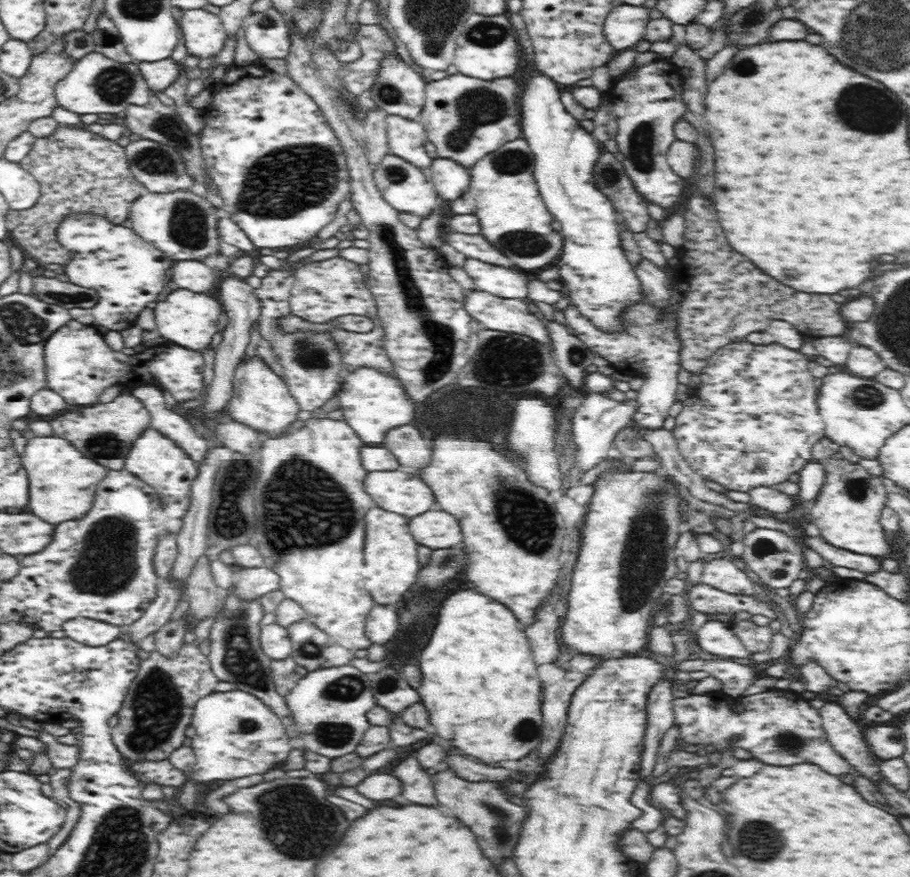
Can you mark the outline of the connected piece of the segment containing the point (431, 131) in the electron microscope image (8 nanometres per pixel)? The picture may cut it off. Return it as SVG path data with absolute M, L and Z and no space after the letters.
M461 73L430 82L425 86L425 103L419 120L440 159L455 160L469 169L482 156L523 136L518 126L521 123L518 82L514 78L474 79Z

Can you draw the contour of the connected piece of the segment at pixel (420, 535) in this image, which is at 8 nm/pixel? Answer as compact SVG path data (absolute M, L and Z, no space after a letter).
M442 509L428 510L410 519L409 529L422 547L450 548L463 539L458 519Z

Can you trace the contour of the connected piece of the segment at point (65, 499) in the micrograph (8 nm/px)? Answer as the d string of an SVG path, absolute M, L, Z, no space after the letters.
M36 436L28 440L24 454L20 454L29 478L30 510L32 514L53 525L84 516L94 502L98 482L108 474L104 466L86 458L81 450L58 436Z

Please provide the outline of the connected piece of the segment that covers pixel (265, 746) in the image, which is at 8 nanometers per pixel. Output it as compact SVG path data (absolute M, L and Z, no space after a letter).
M234 689L214 691L198 700L194 707L192 724L196 740L192 744L196 754L196 766L192 780L232 780L252 774L264 774L284 762L292 750L290 738L280 718L257 696Z

